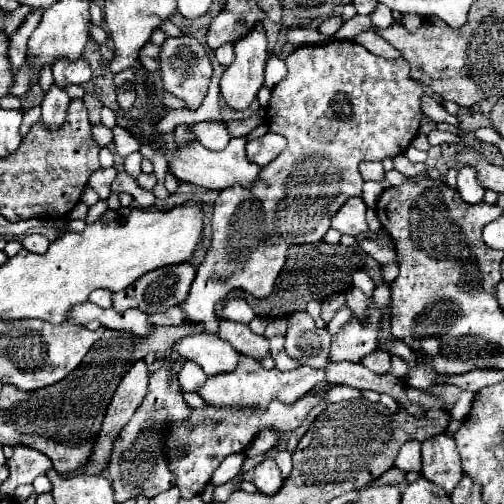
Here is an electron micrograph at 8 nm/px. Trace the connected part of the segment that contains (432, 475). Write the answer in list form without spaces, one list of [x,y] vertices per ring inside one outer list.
[[[445,433],[427,439],[421,443],[421,457],[423,457],[423,477],[431,483],[443,487],[451,493],[463,477],[459,451],[455,447],[455,439]]]

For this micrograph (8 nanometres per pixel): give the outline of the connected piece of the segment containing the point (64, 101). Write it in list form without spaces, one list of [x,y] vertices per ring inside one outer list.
[[[51,85],[51,89],[47,91],[41,103],[41,123],[47,129],[59,129],[65,123],[69,103],[71,103],[69,95],[63,89]]]

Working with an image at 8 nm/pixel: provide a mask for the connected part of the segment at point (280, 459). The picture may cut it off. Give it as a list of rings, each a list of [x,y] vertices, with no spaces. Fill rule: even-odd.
[[[284,450],[279,452],[275,458],[275,461],[282,473],[284,481],[287,479],[287,477],[289,477],[289,475],[291,475],[291,471],[293,468],[292,454],[292,452]]]

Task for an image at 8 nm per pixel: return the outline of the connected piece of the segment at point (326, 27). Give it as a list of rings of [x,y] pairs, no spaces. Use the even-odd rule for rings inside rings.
[[[331,17],[331,19],[327,19],[327,21],[321,23],[319,33],[323,33],[323,35],[335,35],[341,29],[341,25],[343,25],[341,17]]]

